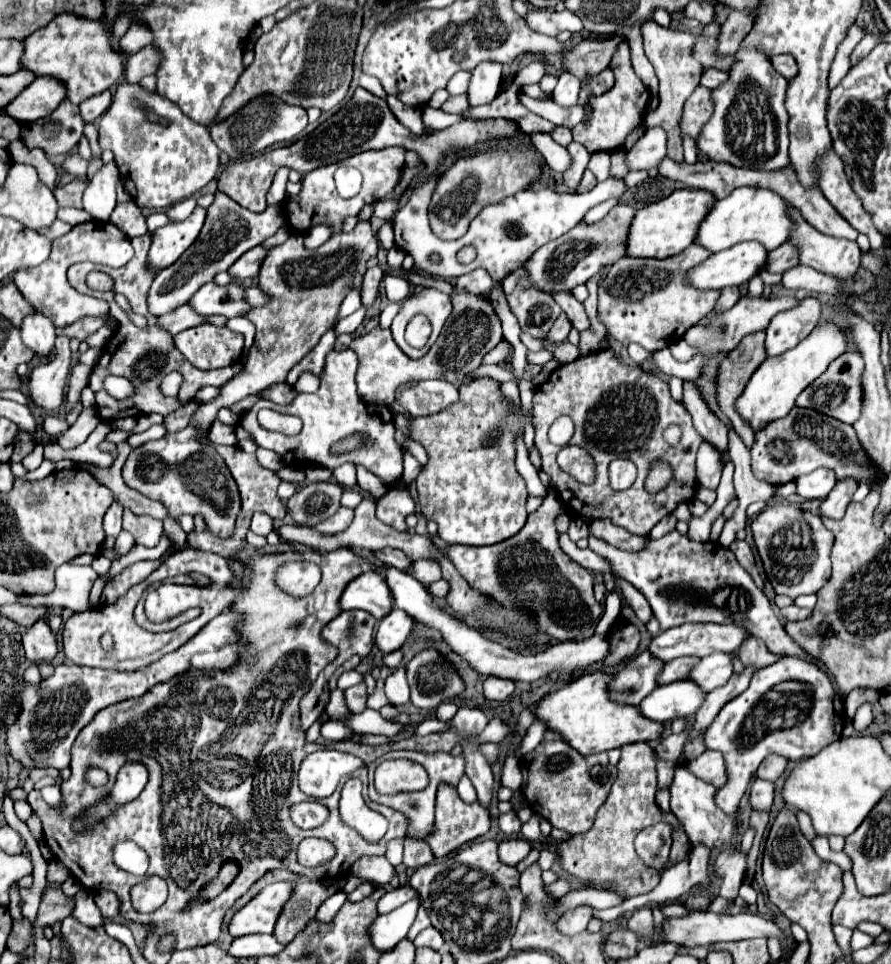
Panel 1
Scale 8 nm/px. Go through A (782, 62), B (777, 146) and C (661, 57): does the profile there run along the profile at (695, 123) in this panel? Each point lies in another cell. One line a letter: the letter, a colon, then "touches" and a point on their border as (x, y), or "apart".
A: apart
B: touches (710, 115)
C: touches (682, 111)

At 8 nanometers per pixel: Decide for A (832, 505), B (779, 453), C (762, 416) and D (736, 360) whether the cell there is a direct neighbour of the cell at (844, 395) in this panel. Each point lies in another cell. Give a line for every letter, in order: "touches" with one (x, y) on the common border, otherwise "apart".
A: apart
B: touches (824, 414)
C: touches (817, 376)
D: apart

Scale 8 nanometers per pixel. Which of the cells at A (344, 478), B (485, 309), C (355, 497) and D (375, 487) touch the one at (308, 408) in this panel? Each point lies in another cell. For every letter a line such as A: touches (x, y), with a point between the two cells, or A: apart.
A: touches (340, 465)
B: touches (356, 383)
C: apart
D: touches (376, 476)

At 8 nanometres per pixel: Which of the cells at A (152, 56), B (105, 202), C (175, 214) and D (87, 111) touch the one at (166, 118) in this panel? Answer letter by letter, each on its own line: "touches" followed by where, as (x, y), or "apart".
A: touches (129, 82)
B: touches (117, 169)
C: touches (178, 202)
D: touches (107, 108)

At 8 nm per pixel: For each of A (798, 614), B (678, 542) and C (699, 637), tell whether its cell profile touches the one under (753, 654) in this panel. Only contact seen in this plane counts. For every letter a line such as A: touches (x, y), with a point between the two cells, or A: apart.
A: apart
B: touches (765, 645)
C: touches (743, 643)

